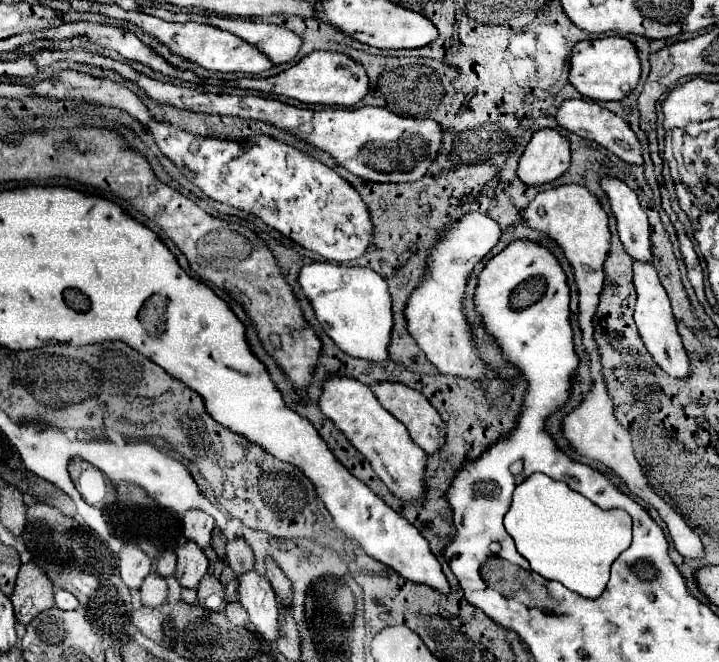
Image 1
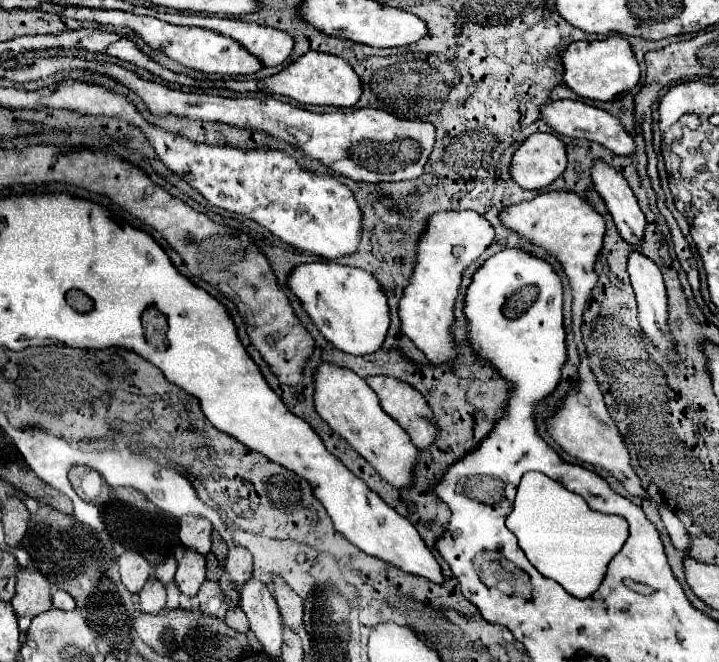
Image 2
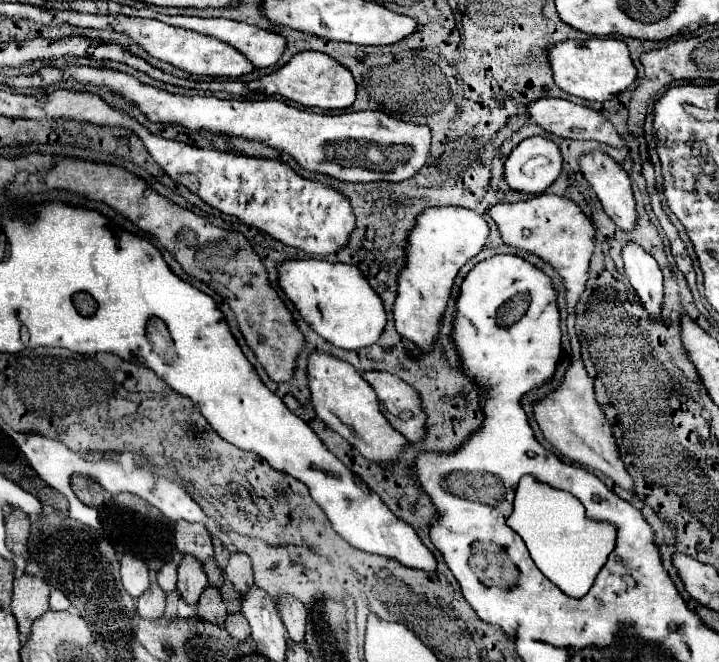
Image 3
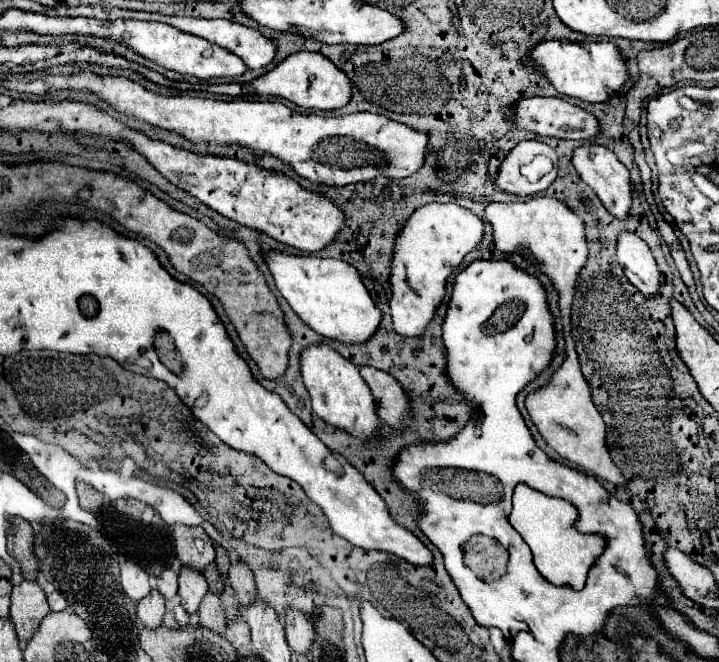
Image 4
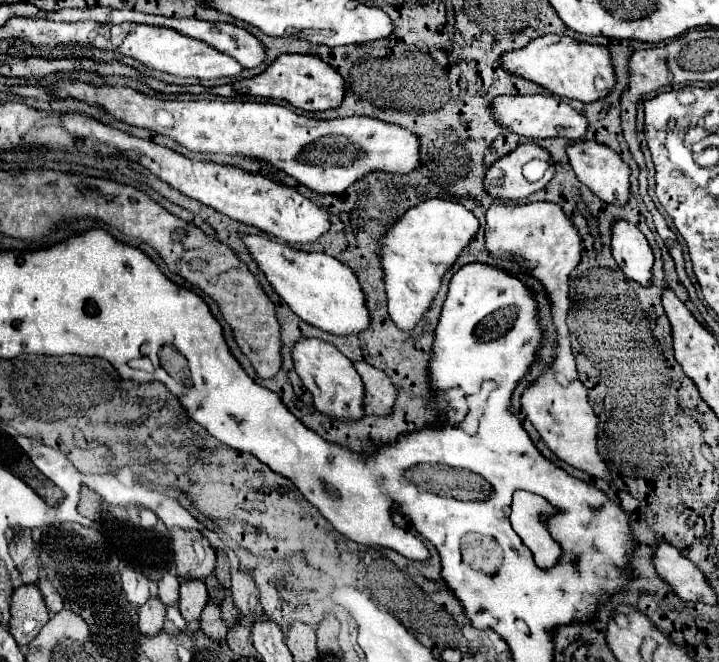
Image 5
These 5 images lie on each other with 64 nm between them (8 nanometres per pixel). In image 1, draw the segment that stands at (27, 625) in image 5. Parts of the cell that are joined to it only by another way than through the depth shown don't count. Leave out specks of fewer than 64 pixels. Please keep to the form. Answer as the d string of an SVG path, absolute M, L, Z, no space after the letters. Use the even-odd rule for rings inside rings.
M28 562L28 564L20 566L16 588L14 588L10 600L14 604L14 612L16 612L18 622L28 624L38 612L54 606L54 586L52 586L50 578L34 562ZM26 598L32 598L34 606L28 616L22 616L20 608L26 602Z

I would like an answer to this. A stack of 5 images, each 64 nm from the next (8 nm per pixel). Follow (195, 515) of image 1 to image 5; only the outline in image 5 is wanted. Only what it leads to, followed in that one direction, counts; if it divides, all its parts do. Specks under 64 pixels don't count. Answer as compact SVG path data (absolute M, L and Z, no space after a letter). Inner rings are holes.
M172 528L172 544L174 544L174 560L178 568L178 576L182 578L206 578L214 570L216 562L216 552L210 546L208 538L202 536L198 530L182 530L182 528ZM200 542L206 550L206 556L202 562L198 562L194 544Z

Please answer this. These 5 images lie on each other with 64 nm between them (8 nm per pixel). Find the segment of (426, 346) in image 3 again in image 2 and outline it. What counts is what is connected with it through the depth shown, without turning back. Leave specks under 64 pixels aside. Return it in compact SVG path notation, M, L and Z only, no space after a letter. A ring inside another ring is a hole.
M438 212L436 216L430 216L428 228L424 232L424 236L420 236L420 244L418 244L418 262L412 274L412 280L408 284L408 288L404 290L404 296L400 300L400 322L402 322L402 332L410 336L410 340L426 354L426 358L432 364L452 364L460 352L458 342L454 338L454 302L458 298L460 292L460 284L462 284L462 274L464 270L476 262L486 248L494 242L494 226L480 216L478 212Z

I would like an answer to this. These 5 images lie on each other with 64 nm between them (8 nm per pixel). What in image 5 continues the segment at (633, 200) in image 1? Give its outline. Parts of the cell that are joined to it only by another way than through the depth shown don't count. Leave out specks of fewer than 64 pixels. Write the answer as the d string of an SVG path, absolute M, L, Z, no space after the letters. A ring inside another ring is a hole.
M578 140L572 146L568 146L568 158L578 180L586 184L600 200L604 200L606 204L620 206L620 208L626 206L628 196L630 196L630 180L628 180L630 168L614 150L594 140Z

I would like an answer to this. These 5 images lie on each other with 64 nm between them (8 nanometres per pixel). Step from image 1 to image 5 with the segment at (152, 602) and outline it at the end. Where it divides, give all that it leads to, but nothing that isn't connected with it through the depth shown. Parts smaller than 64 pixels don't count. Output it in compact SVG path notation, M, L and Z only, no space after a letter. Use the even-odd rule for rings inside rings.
M148 598L138 608L138 628L140 628L140 632L154 636L156 632L162 630L164 616L166 616L166 606L160 602L160 598Z

